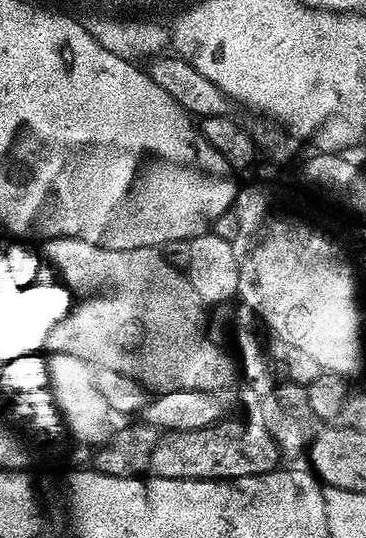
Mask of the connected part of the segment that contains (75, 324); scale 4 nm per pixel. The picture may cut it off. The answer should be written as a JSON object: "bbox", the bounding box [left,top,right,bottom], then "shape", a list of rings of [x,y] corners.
{"bbox":[20,238,239,393],"shape":[[[46,238],[40,243],[39,253],[42,261],[41,267],[39,268],[39,276],[26,288],[26,290],[20,291],[21,311],[23,312],[23,340],[21,341],[22,354],[66,354],[67,356],[79,356],[79,360],[88,362],[101,370],[123,372],[123,376],[131,376],[135,381],[142,382],[144,386],[153,392],[164,392],[166,390],[198,390],[199,392],[218,393],[225,392],[225,389],[227,389],[233,381],[238,381],[239,366],[235,361],[234,355],[230,353],[230,351],[223,350],[220,346],[216,346],[209,338],[209,332],[207,329],[207,304],[203,300],[199,300],[199,292],[195,292],[195,288],[191,288],[188,274],[176,270],[175,268],[171,268],[171,264],[167,264],[167,260],[162,256],[158,247],[148,246],[147,248],[123,248],[122,250],[116,250],[115,248],[99,248],[95,244],[87,244],[87,240],[79,240],[78,238]]]}

